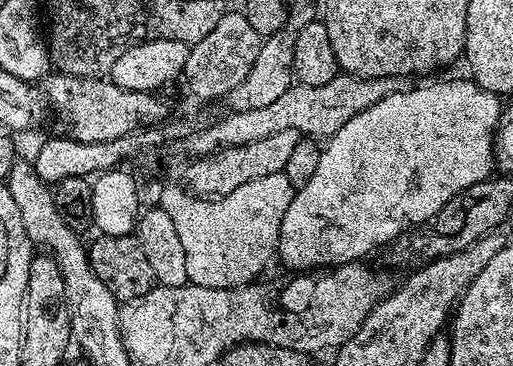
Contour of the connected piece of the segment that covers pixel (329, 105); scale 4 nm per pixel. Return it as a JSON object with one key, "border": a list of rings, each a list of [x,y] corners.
{"border":[[[337,73],[330,84],[321,86],[302,86],[293,84],[288,91],[282,93],[278,100],[269,105],[255,108],[254,111],[228,112],[221,122],[205,125],[196,134],[182,142],[183,148],[193,150],[196,156],[207,156],[218,150],[252,144],[254,140],[266,140],[266,136],[274,136],[274,132],[286,132],[286,128],[299,130],[301,135],[311,136],[316,140],[327,140],[338,132],[358,112],[366,112],[378,100],[390,96],[395,90],[401,89],[399,78],[359,78],[353,74]]]}

